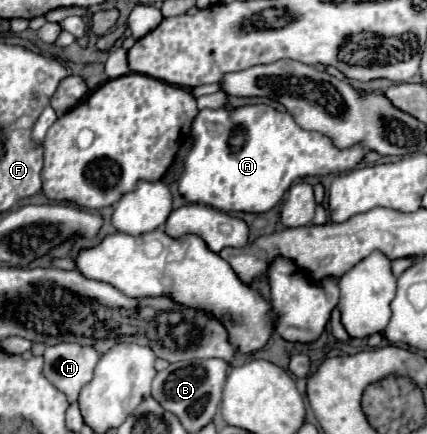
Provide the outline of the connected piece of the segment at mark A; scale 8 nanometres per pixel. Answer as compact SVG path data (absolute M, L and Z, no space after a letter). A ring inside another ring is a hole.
M258 104L258 106L242 106L242 108L234 108L232 112L228 110L200 110L198 116L194 118L192 122L192 136L194 136L194 146L186 158L186 166L184 166L184 174L180 178L180 194L186 202L192 202L192 204L206 204L206 206L212 206L216 210L222 210L222 212L254 212L254 214L260 214L260 212L268 212L272 210L284 196L284 192L292 186L292 182L300 180L300 178L306 178L306 176L324 176L324 174L340 174L340 172L348 172L352 168L356 168L364 156L368 154L366 148L362 146L350 146L346 150L340 150L334 146L332 138L326 138L324 134L318 134L318 132L310 132L310 130L302 130L294 118L288 114L288 112L278 112L270 106L264 106L264 104Z

